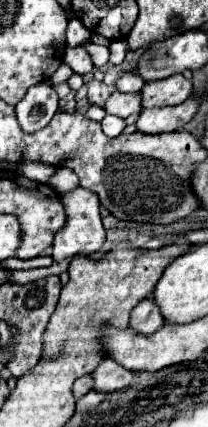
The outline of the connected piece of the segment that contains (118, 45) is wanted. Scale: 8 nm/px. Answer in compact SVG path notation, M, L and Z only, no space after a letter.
M121 38L121 40L113 40L111 46L109 46L109 50L111 50L111 58L109 58L109 62L111 62L111 64L121 64L121 62L125 60L127 42L125 42L123 38Z

